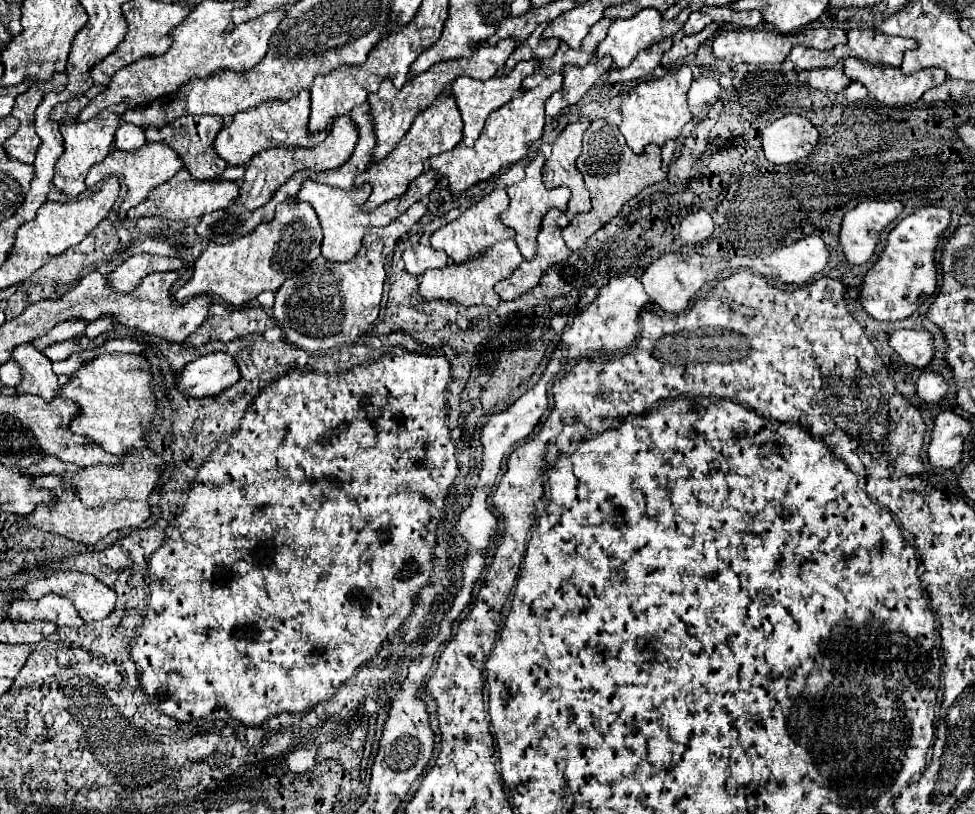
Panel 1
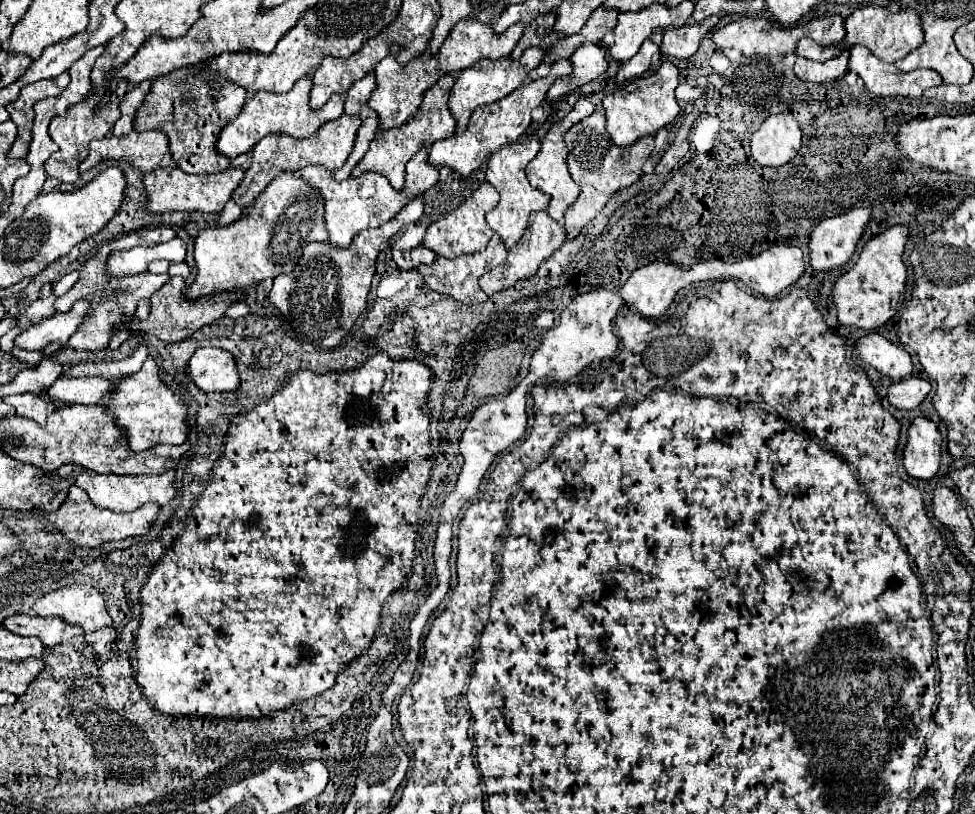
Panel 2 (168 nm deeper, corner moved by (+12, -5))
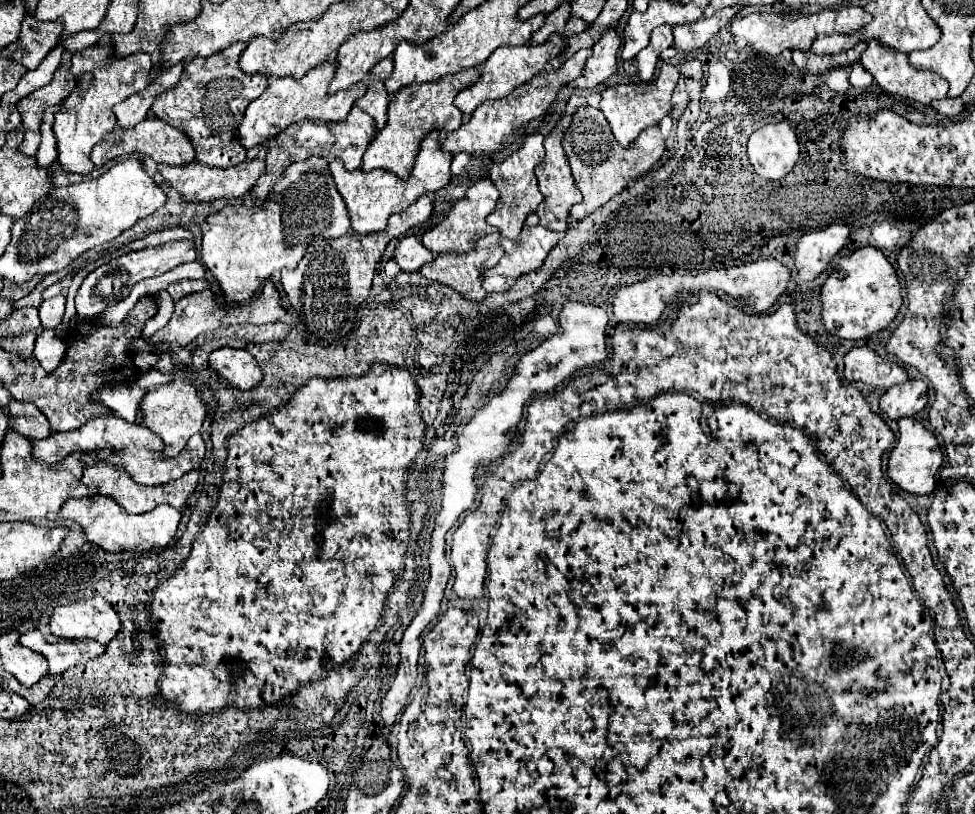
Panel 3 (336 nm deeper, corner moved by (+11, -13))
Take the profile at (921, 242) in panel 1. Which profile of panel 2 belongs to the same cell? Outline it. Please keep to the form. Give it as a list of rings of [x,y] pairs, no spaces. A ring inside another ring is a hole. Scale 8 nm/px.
[[[894,225],[886,229],[884,233],[872,237],[864,245],[856,265],[836,279],[832,287],[832,301],[838,311],[840,325],[872,331],[894,317],[894,313],[900,309],[906,291],[906,267],[902,261],[906,241],[908,241],[906,227]]]

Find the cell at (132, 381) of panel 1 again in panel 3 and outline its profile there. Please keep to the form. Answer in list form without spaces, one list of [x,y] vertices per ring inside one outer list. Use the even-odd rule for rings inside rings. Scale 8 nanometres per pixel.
[[[175,377],[167,385],[149,389],[139,401],[139,411],[143,413],[143,425],[163,439],[163,443],[165,443],[163,455],[167,455],[167,457],[177,457],[181,453],[181,449],[187,445],[189,437],[201,429],[201,423],[207,415],[207,407],[201,401],[201,397],[197,395],[197,389],[183,377]]]

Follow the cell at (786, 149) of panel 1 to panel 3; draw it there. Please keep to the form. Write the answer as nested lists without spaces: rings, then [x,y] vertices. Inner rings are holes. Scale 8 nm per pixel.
[[[787,123],[763,125],[751,133],[747,153],[759,177],[769,181],[783,179],[799,159],[797,135]]]

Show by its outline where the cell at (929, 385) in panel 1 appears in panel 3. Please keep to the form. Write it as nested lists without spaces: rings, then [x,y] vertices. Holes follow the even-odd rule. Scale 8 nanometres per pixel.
[[[907,381],[905,385],[893,385],[881,395],[879,403],[881,411],[893,421],[901,417],[913,417],[927,405],[927,383]]]

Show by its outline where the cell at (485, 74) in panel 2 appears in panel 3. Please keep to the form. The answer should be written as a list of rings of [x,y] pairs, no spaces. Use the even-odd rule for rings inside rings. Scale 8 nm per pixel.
[[[551,35],[551,39],[549,39],[547,43],[537,45],[537,47],[529,47],[529,45],[523,45],[523,47],[507,47],[507,45],[505,45],[505,47],[501,47],[501,49],[497,49],[497,51],[491,53],[491,57],[479,67],[479,69],[481,69],[479,79],[477,79],[471,87],[463,89],[463,91],[455,97],[455,107],[457,107],[465,117],[469,117],[469,115],[473,115],[473,111],[475,111],[481,103],[507,97],[513,89],[517,89],[519,85],[523,85],[523,83],[527,83],[529,79],[533,79],[535,75],[539,75],[539,73],[545,69],[545,65],[563,51],[563,47],[565,47],[565,39],[559,37],[559,35]]]

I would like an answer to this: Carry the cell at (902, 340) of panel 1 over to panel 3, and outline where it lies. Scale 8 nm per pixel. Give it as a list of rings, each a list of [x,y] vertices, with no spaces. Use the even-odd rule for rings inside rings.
[[[853,347],[845,355],[847,381],[863,381],[871,387],[893,387],[909,381],[909,375],[897,363],[885,361],[871,347]]]

